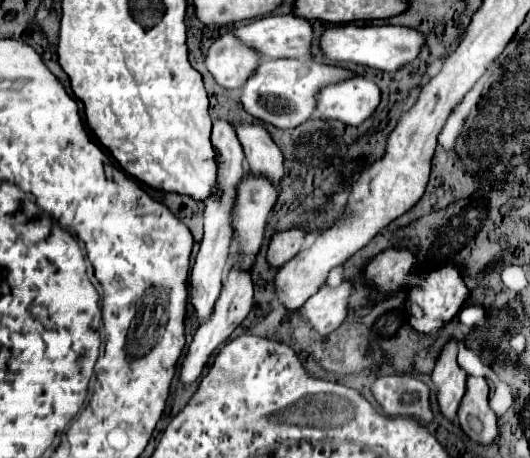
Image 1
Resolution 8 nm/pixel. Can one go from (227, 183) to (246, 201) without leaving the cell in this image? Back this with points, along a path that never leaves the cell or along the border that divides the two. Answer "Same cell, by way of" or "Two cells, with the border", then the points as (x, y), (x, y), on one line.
Two cells, with the border (232, 262), (231, 256), (233, 256), (233, 242), (235, 240), (232, 219), (235, 213), (238, 185), (243, 181), (246, 173)

